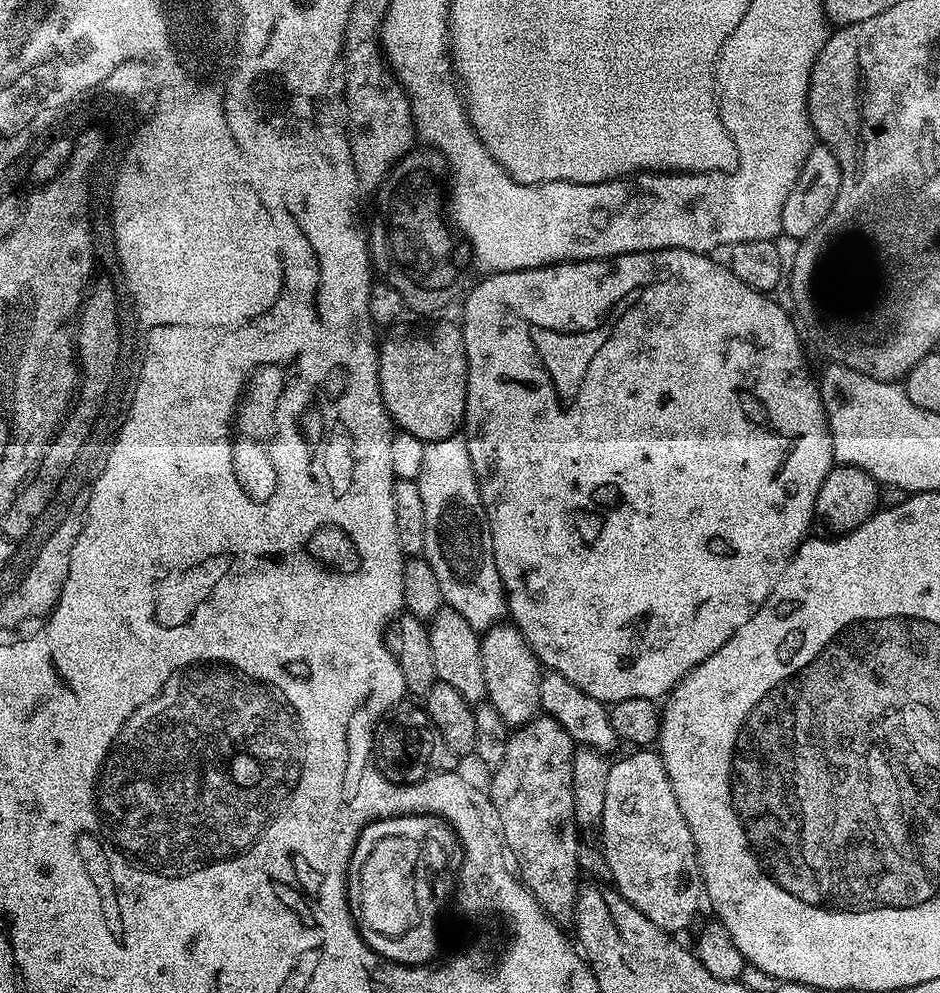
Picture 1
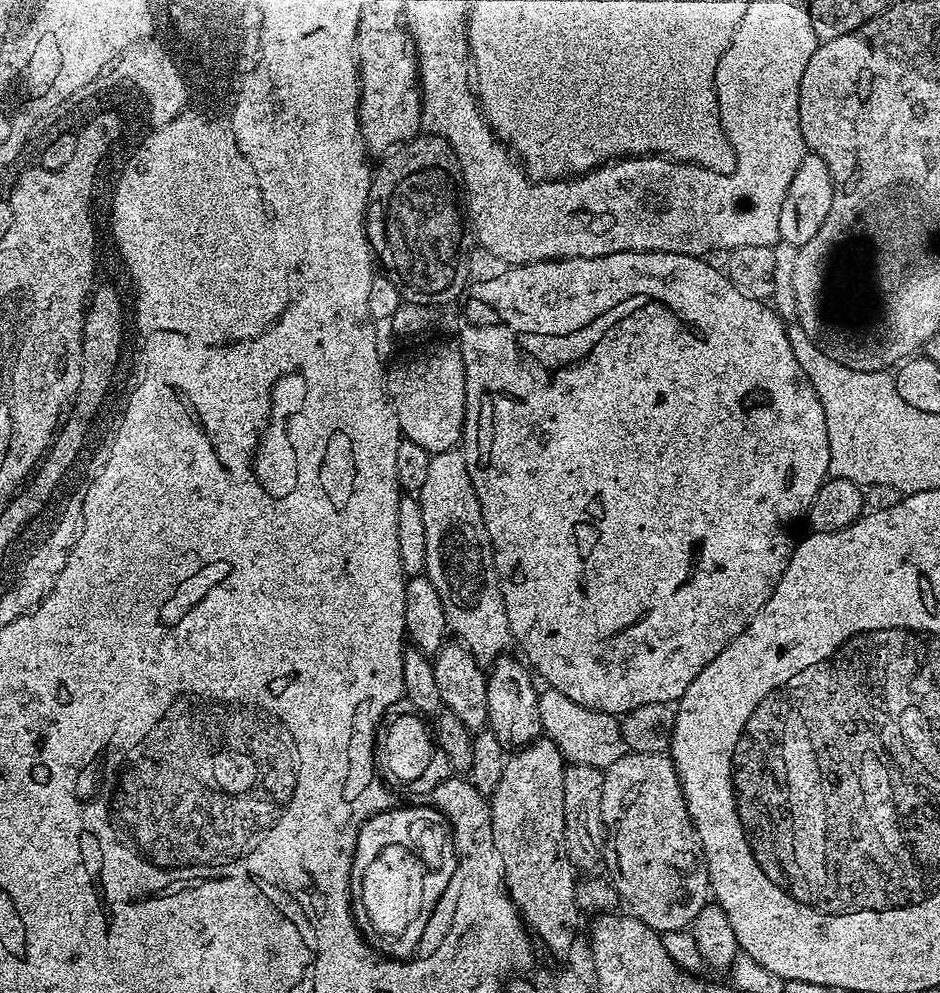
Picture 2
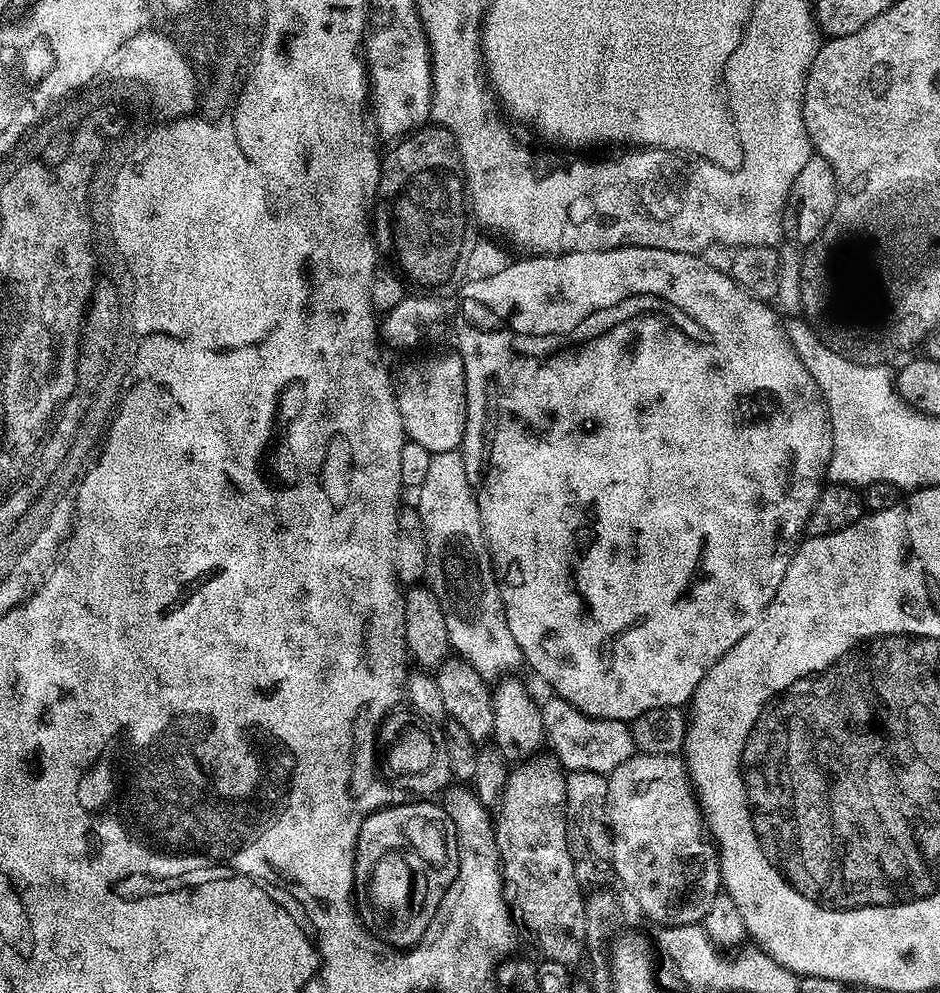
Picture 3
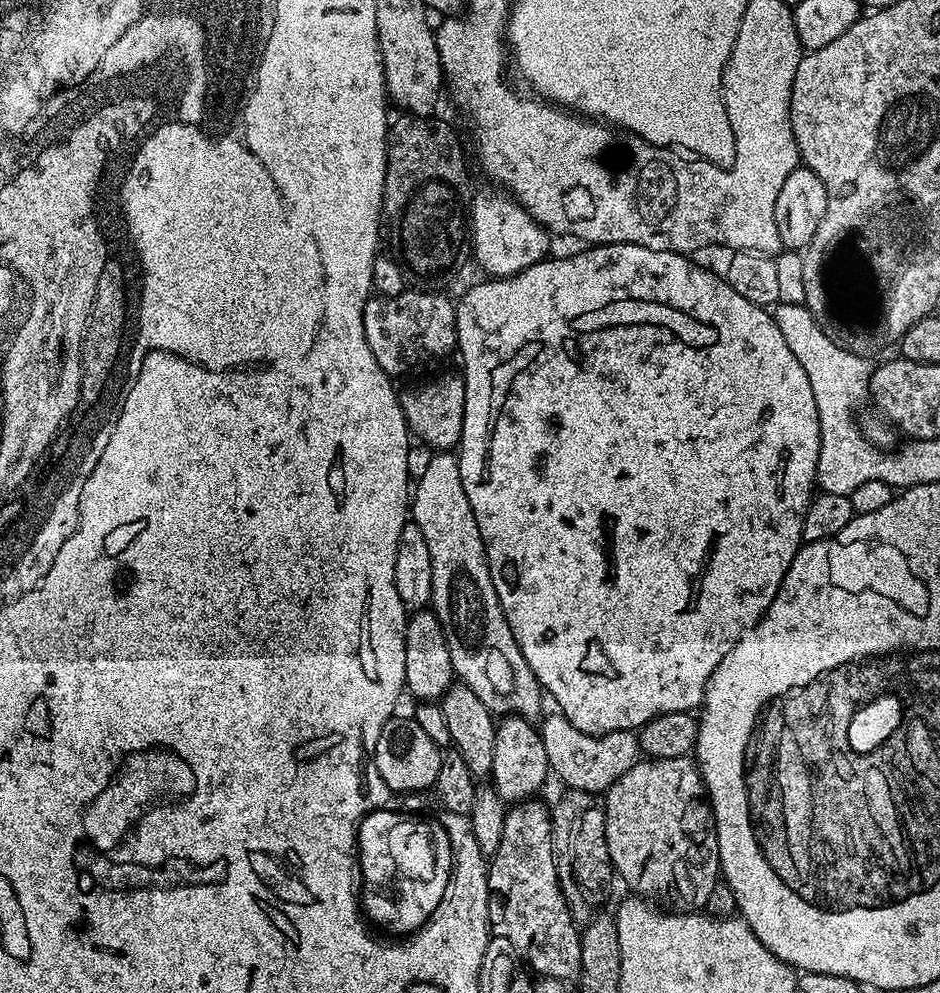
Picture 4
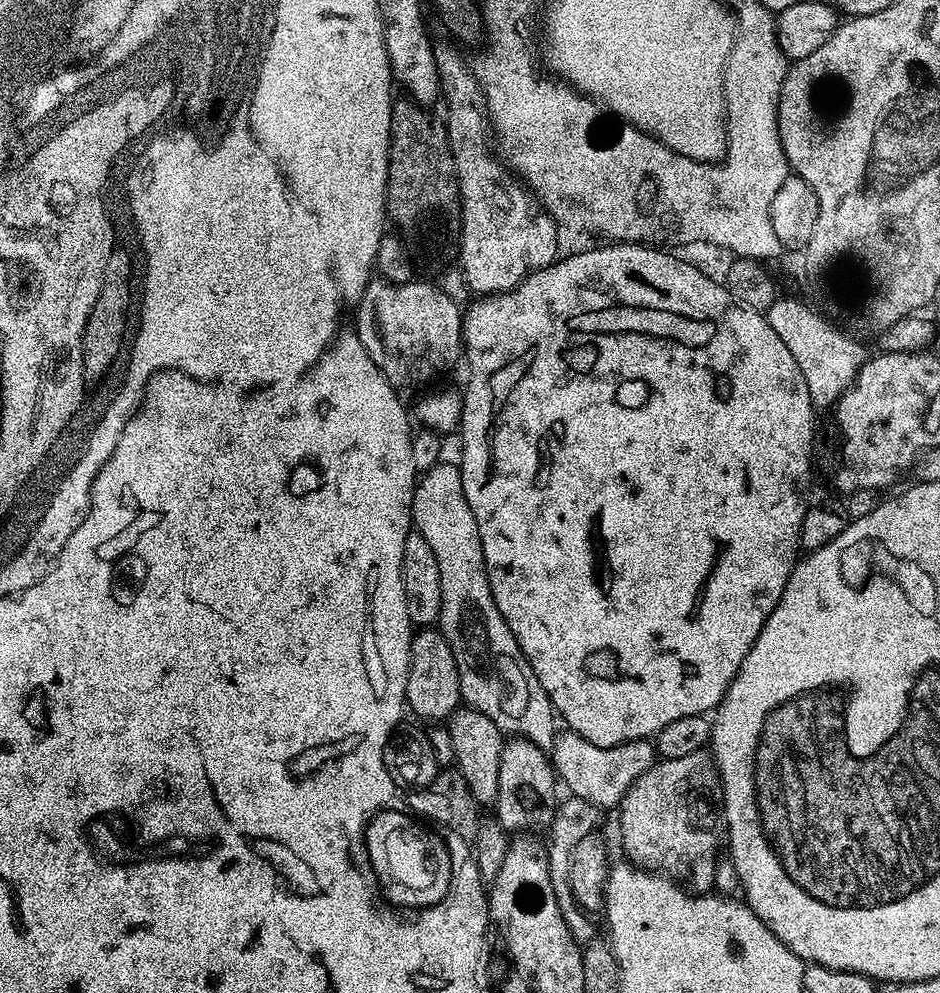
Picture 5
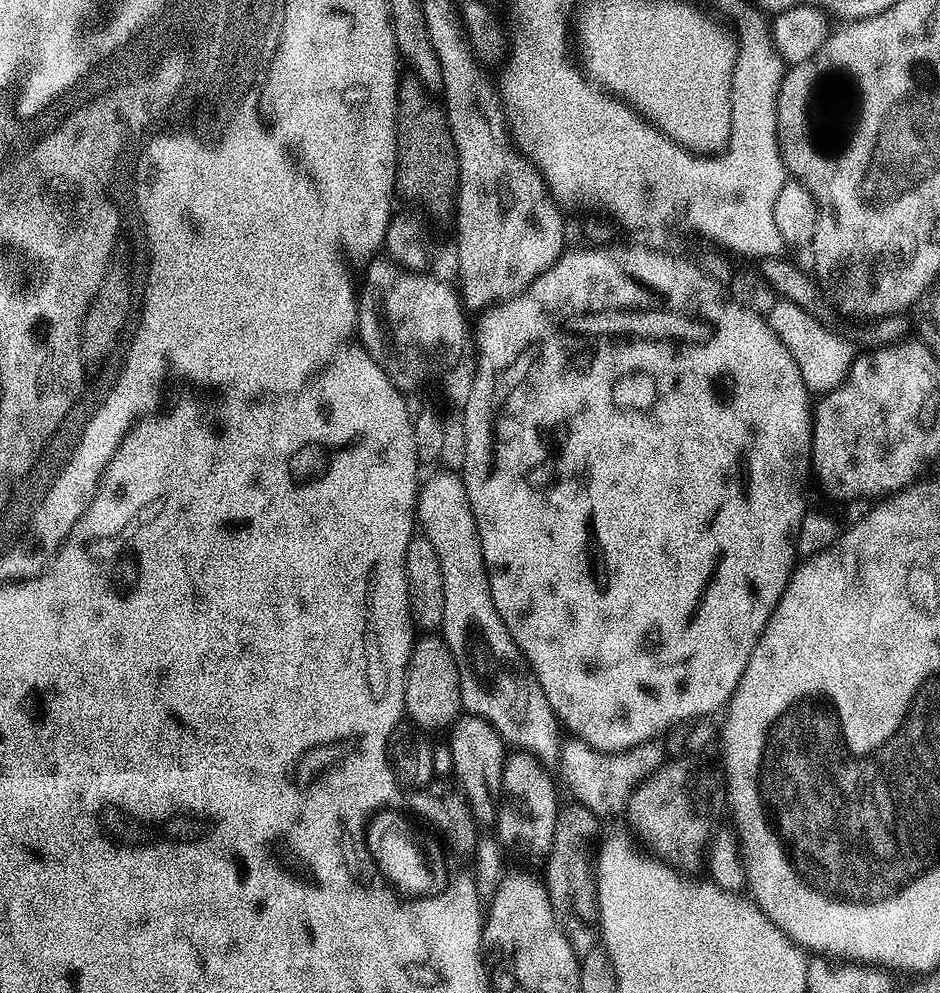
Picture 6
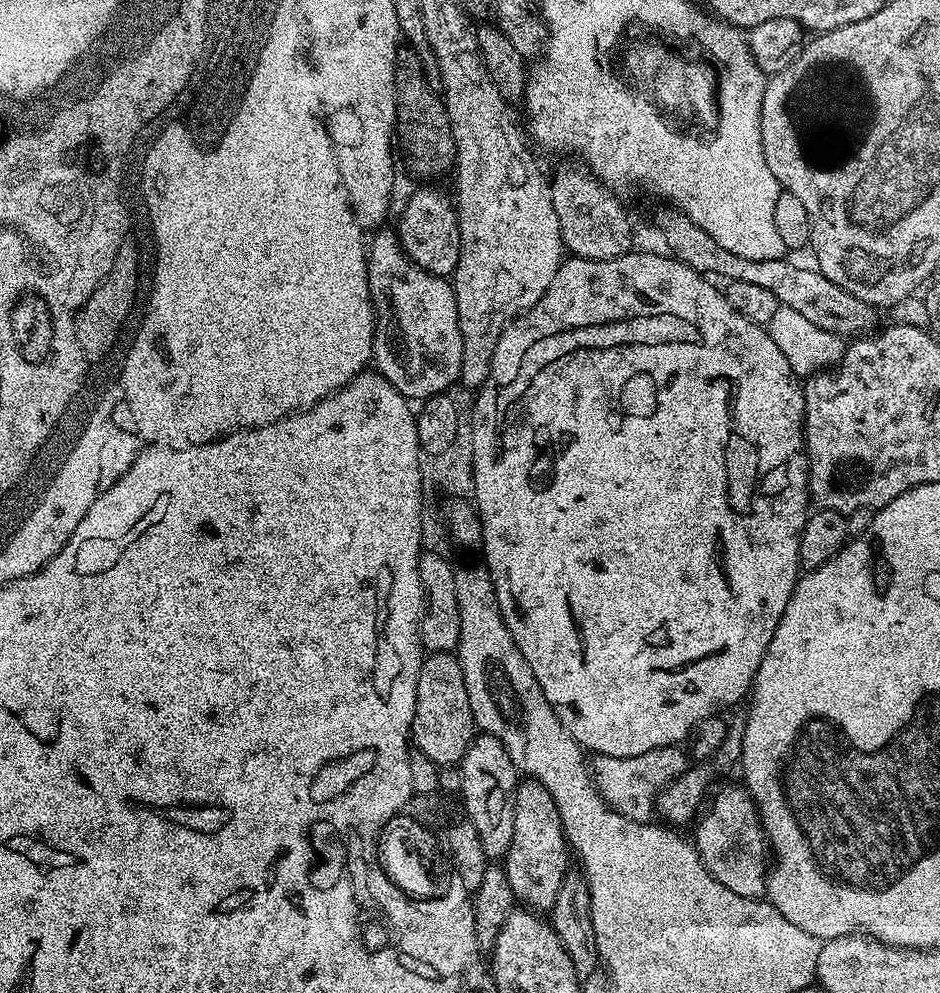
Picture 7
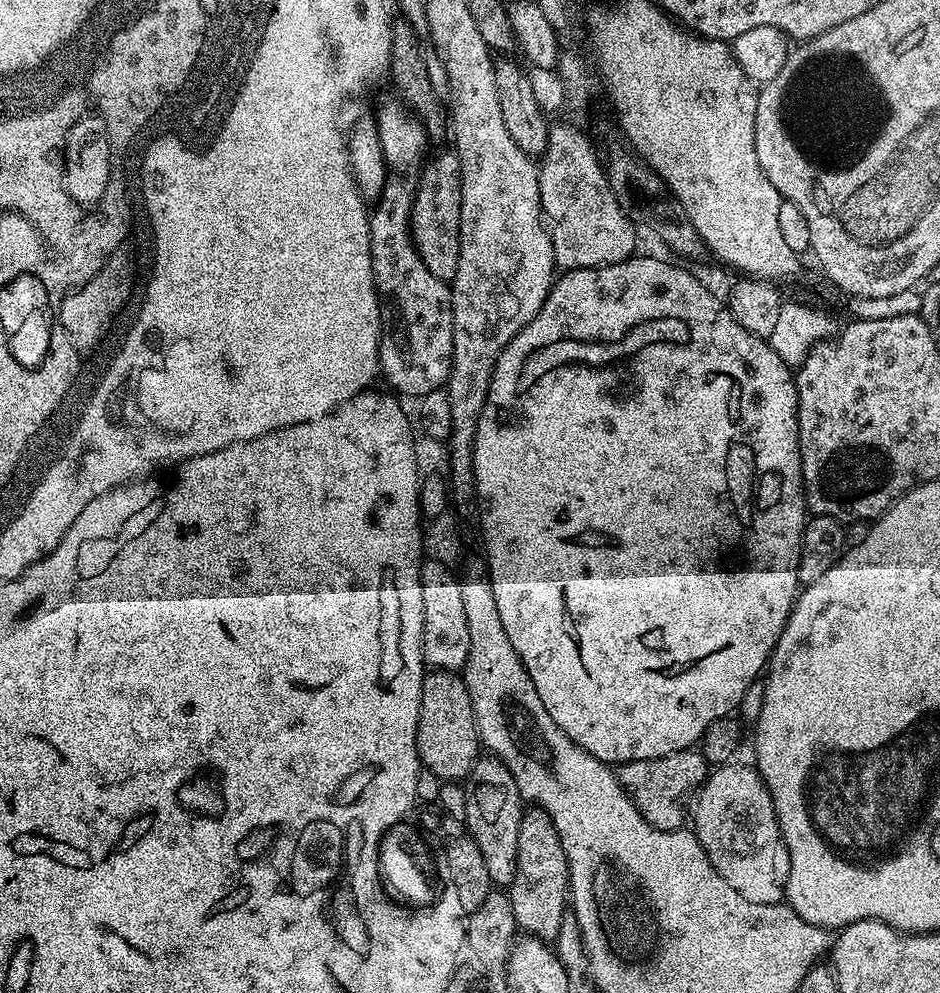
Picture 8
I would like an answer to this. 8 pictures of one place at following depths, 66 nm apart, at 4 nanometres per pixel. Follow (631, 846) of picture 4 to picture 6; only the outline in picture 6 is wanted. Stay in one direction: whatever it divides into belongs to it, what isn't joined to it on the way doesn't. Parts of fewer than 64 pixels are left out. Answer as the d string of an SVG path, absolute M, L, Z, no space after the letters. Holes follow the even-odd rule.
M684 754L681 760L669 759L656 773L643 781L632 794L632 801L628 803L626 816L632 819L632 824L654 844L663 857L672 862L688 860L691 856L696 856L705 851L706 845L714 835L712 828L712 807L716 804L716 799L723 797L726 792L726 784L721 773L716 772L708 764L703 764L700 758L692 754Z

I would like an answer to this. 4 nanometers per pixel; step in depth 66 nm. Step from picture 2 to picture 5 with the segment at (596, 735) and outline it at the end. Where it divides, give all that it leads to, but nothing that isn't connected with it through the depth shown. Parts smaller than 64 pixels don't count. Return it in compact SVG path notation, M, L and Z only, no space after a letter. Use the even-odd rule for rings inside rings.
M567 730L557 731L550 745L550 759L559 783L578 799L588 800L601 810L615 809L630 786L650 766L656 763L658 753L651 739L631 740L618 746L604 748L594 742L586 742L584 736Z

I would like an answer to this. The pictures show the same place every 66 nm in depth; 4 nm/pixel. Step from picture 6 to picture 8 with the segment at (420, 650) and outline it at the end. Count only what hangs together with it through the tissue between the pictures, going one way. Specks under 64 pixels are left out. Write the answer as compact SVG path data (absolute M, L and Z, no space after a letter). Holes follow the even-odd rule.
M439 670L425 675L416 717L416 749L419 763L442 782L460 782L470 774L481 755L482 745L463 675Z

